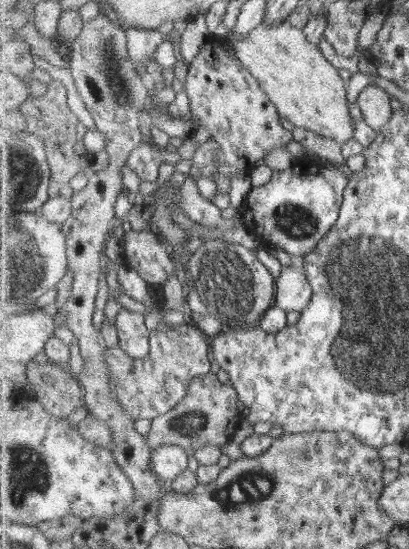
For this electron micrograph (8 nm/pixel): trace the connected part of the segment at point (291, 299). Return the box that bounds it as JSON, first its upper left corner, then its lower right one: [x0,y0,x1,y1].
[276,266,314,313]

